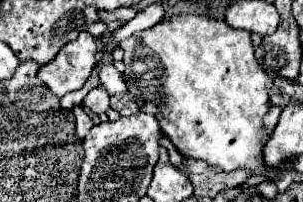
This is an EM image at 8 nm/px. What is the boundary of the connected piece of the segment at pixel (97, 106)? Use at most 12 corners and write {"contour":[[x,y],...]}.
{"contour":[[104,87],[92,89],[84,97],[84,107],[96,115],[110,109]]}

